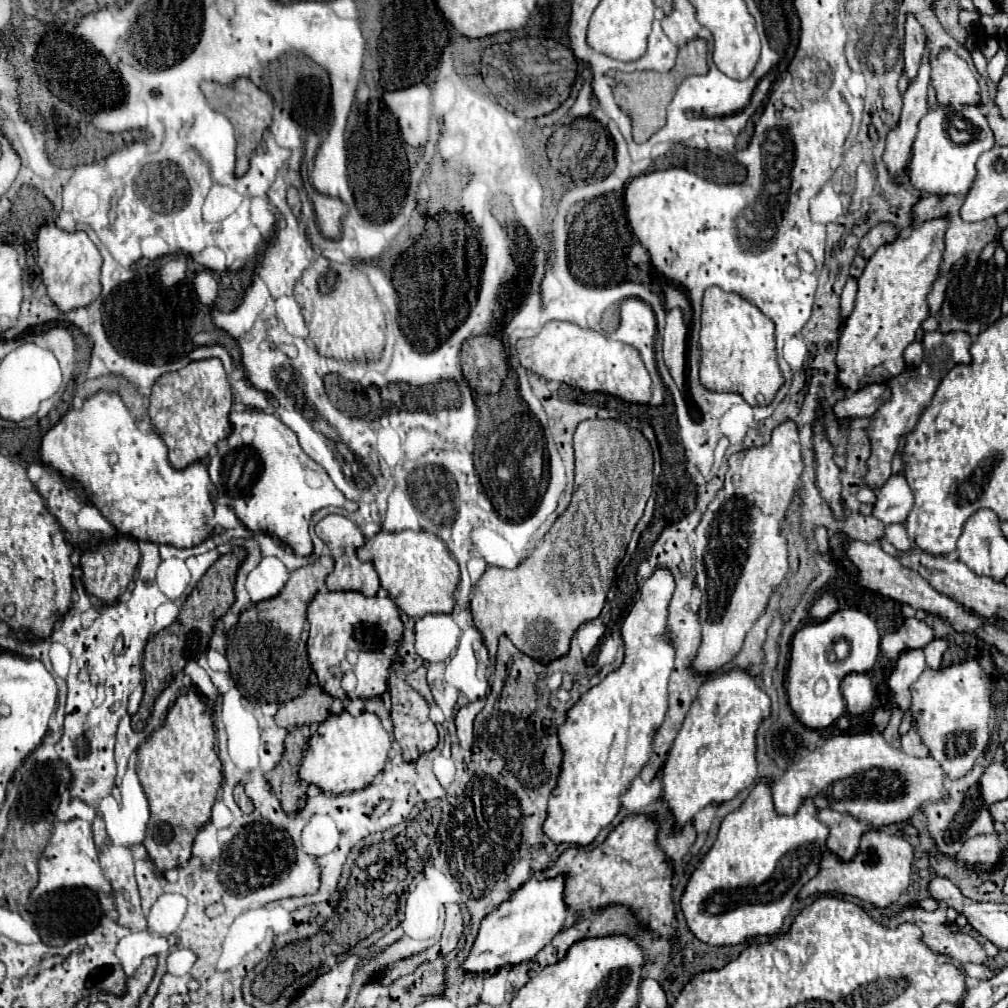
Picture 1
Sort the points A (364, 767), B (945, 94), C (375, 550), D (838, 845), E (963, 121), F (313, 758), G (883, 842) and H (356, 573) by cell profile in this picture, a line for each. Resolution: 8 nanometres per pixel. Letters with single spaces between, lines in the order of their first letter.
A F
B
C
D
E
G
H

